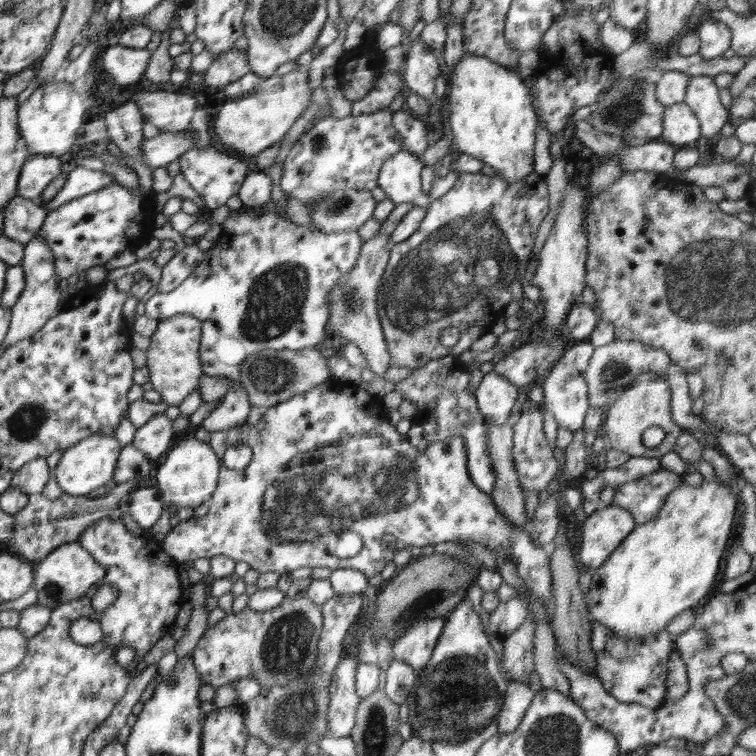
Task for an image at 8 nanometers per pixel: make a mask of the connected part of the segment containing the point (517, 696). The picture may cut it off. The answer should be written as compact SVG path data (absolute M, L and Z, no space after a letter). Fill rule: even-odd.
M510 681L507 686L502 710L497 716L497 732L514 732L522 722L526 709L530 706L536 688L530 687L524 682Z

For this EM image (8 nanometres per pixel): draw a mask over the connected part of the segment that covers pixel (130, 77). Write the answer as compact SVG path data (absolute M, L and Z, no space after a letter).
M120 45L107 47L104 51L104 70L122 85L138 82L152 56L148 49L130 49Z

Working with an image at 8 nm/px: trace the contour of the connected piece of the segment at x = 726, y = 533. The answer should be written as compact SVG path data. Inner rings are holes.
M713 477L713 482L702 481L700 486L684 486L670 493L659 514L652 521L638 525L601 567L592 570L590 594L586 601L590 617L609 628L615 636L634 638L659 634L677 614L696 606L713 589L720 560L732 530L738 500L732 490Z

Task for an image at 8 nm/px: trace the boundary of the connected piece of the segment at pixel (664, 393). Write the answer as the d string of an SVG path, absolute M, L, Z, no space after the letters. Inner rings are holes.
M667 371L639 374L626 390L609 406L603 414L602 435L608 446L628 453L632 457L661 458L672 452L676 440L684 432L671 417L671 390L667 381ZM650 427L664 428L666 438L656 448L646 448L642 444L643 432Z

